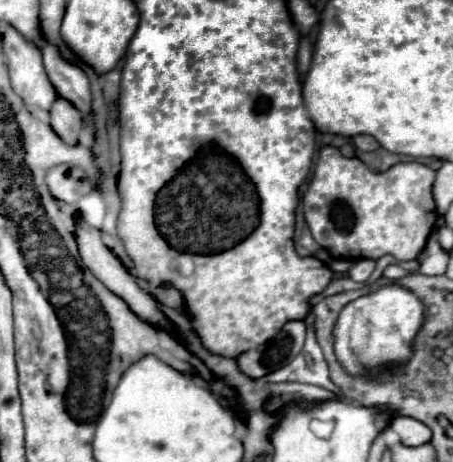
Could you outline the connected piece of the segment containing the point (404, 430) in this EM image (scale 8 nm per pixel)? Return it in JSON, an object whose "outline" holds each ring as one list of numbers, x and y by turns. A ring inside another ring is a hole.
{"outline":[[395,416,389,422,389,428,399,434,403,446,421,446,421,444,431,440,431,430,423,422,415,420,415,418]]}

